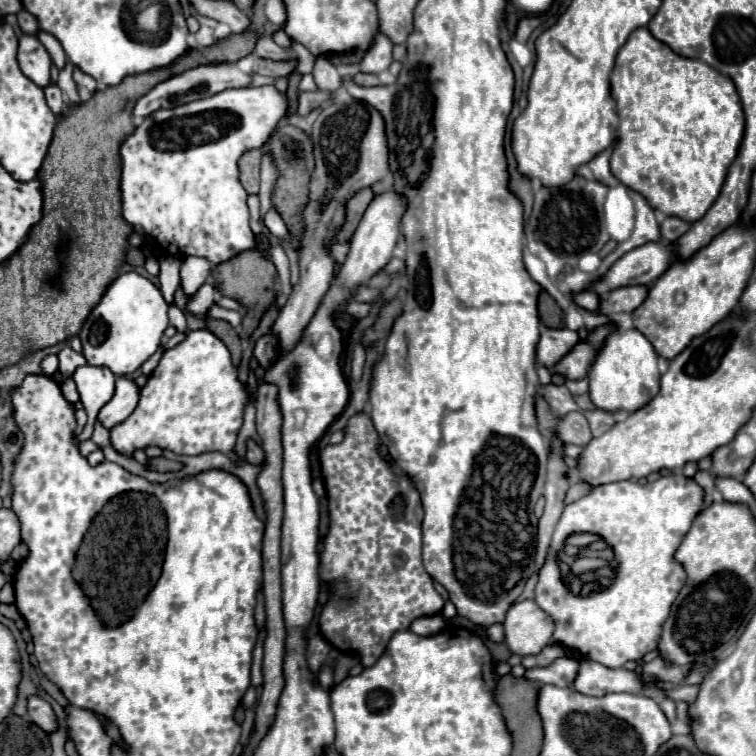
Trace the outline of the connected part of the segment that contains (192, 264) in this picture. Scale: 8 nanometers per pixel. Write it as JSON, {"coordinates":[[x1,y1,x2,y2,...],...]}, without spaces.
{"coordinates":[[187,256,181,264,181,290,183,294,195,294,205,282,215,284,214,267,209,260]]}

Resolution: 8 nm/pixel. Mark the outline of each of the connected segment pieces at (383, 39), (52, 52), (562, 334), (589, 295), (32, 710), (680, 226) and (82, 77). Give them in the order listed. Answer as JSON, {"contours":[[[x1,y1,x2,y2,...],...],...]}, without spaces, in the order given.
{"contours":[[[377,30,373,42,371,42,371,48,367,50,367,54,363,56,359,68,361,72,371,72,371,74,379,74,383,70,389,68,389,64,393,62,391,58,391,50,393,50,393,42,381,32]],[[43,30,37,34,37,38,39,38,39,42,47,48,47,52,49,52,49,56,51,56,53,64,55,64,59,70,63,70,65,64,67,64,67,60,65,60,65,52,63,52,59,40,57,40,55,36,51,36,49,32,43,32]],[[544,324,539,344,537,344,537,366,553,366,555,362,559,362,559,358,563,358,563,354,567,354,567,350,571,350,571,346,575,346,575,342,579,340,579,334,569,330,569,328,561,328,561,330,551,330]],[[581,290,573,294,573,302,585,310,595,310,595,302,599,302,599,296,589,290]],[[29,696,27,698,27,714,45,732,53,732,57,728,53,708,43,698,39,698,39,696]],[[667,216,661,222,661,234,663,234,665,242,673,242,681,234,685,234,689,230,689,226,691,226,691,222,687,222,687,220,681,220,677,216]],[[75,68,75,72,73,72,73,80,75,80,77,88,87,88,91,94,97,90,97,82,89,74,83,74,79,68]]]}

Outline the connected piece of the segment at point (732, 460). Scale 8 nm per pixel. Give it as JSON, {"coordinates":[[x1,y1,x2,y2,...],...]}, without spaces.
{"coordinates":[[731,442,731,444,719,446,711,454,711,460,713,460,713,468,711,468,713,478,739,478,741,474,745,474,749,470,755,456,753,454,751,456,739,456,733,448,733,442]]}

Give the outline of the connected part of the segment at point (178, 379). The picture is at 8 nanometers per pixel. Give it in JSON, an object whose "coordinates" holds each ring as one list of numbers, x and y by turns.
{"coordinates":[[207,328,189,330,181,344,163,352,133,414,109,430,111,444,123,456,133,456,135,450,149,446,191,456,219,450,236,463,235,442,247,400,251,402,251,394,237,380,227,346]]}

